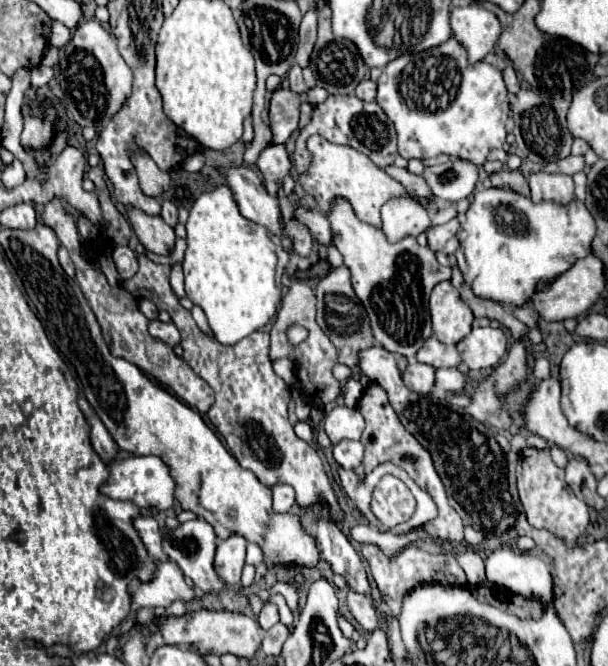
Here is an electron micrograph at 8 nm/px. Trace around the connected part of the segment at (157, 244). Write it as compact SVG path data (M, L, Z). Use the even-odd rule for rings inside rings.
M129 207L129 221L147 251L157 255L169 255L173 251L177 239L175 231L161 217L153 217L135 207Z

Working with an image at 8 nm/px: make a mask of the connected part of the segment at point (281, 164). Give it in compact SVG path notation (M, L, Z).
M273 143L267 145L257 159L257 167L263 173L263 181L265 181L269 195L277 195L277 191L283 183L283 177L291 169L285 145L273 145Z

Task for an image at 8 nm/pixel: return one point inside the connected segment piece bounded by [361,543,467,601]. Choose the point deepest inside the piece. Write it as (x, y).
(395, 576)

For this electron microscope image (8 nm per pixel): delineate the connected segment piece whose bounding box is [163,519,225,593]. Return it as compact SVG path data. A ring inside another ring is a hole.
M203 519L187 521L181 525L181 529L175 529L173 533L163 535L163 549L169 555L169 559L179 563L183 573L193 579L195 589L201 589L203 593L219 593L225 587L225 581L221 581L221 577L217 577L217 571L213 569L213 557L217 549L215 541L217 537L213 527Z

